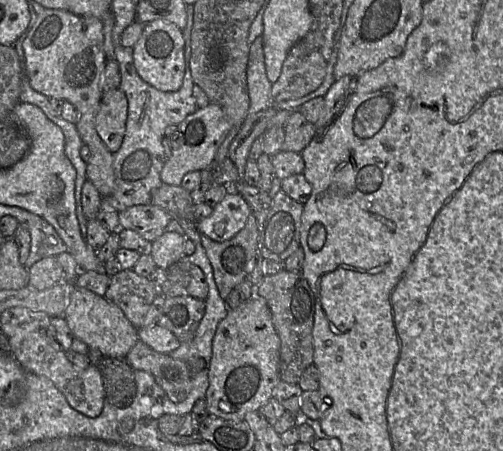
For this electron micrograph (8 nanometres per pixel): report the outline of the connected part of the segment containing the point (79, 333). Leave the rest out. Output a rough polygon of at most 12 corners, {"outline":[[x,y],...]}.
{"outline":[[73,285],[64,318],[103,357],[125,359],[138,329],[104,296]]}

